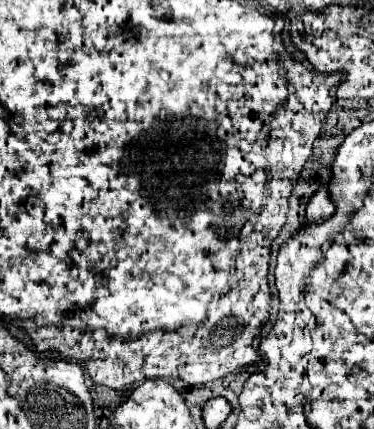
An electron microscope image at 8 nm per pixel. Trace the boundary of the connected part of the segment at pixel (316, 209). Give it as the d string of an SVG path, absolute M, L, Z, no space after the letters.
M319 188L307 204L307 222L317 222L333 214L333 204L327 200L327 188Z

